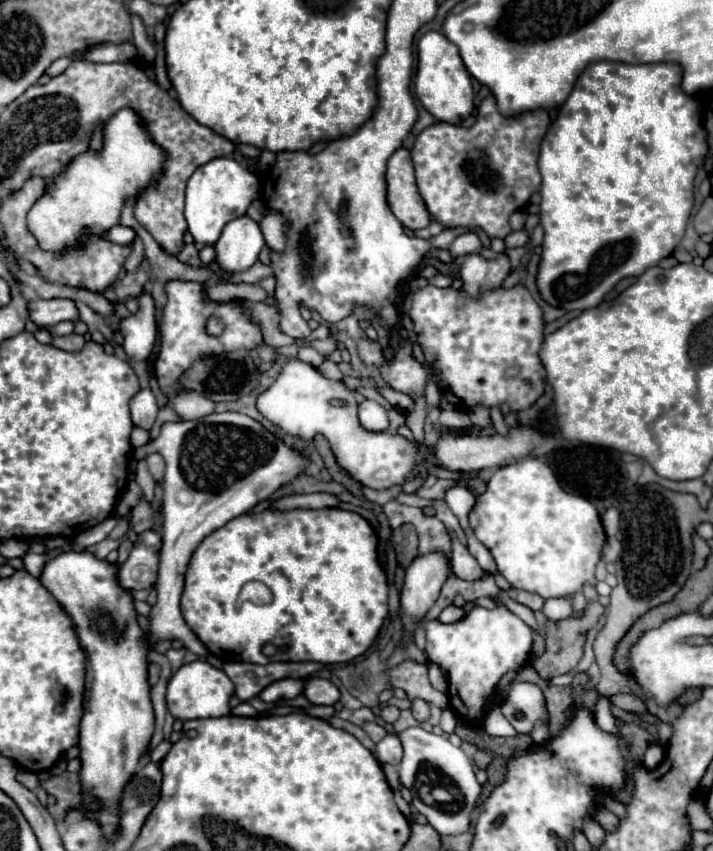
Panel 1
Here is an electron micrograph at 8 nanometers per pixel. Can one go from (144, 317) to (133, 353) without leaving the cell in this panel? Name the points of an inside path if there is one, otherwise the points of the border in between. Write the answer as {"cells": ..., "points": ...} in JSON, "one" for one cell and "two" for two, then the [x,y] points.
{"cells":"one","points":[[136,341]]}

